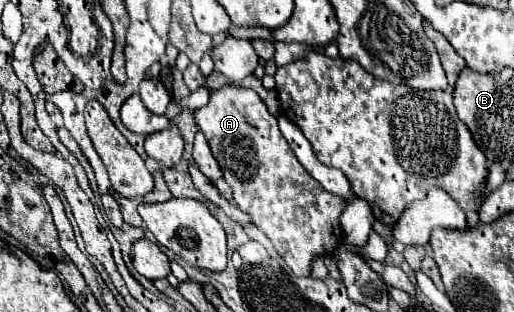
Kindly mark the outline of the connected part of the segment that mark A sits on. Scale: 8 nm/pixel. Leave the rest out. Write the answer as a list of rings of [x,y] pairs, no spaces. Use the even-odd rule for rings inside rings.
[[[221,87],[219,91],[213,91],[209,103],[203,109],[195,111],[195,123],[205,133],[213,157],[217,159],[223,171],[223,179],[233,189],[233,201],[239,205],[241,211],[249,213],[253,223],[273,241],[277,253],[285,259],[291,271],[295,275],[309,277],[311,263],[317,257],[325,257],[333,253],[341,243],[339,217],[345,209],[345,199],[335,197],[333,193],[321,189],[321,185],[317,185],[317,181],[313,181],[313,177],[305,173],[303,165],[289,149],[289,143],[285,141],[285,137],[281,137],[281,131],[277,127],[277,117],[275,115],[269,117],[265,103],[253,89]]]

